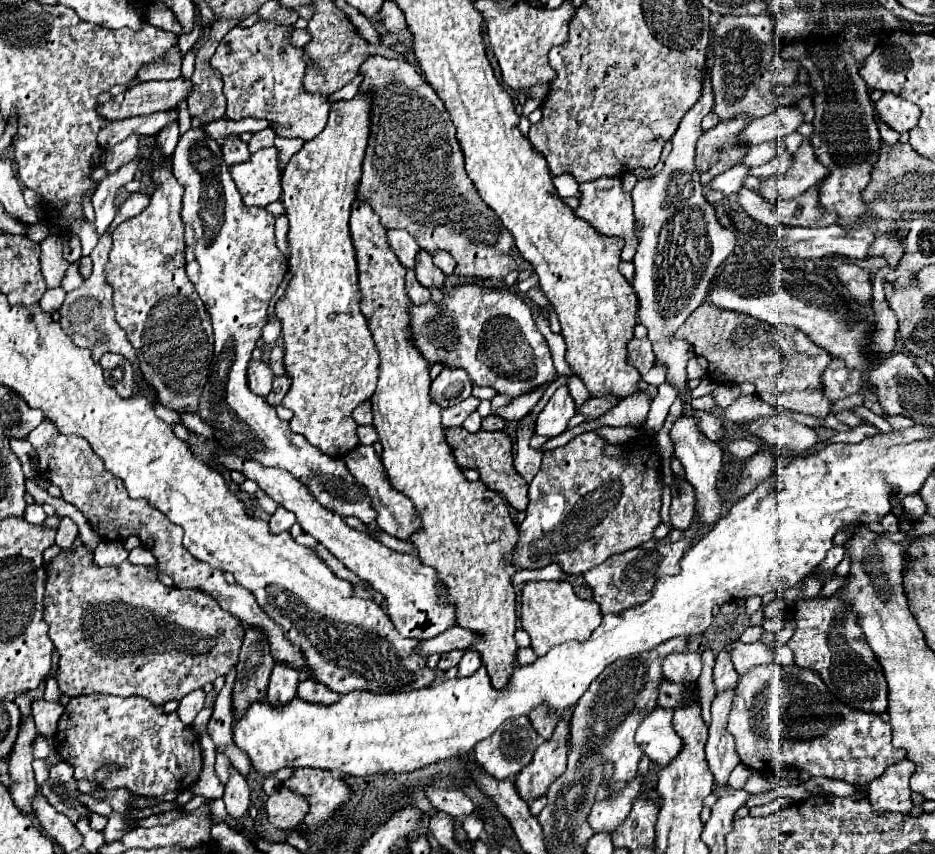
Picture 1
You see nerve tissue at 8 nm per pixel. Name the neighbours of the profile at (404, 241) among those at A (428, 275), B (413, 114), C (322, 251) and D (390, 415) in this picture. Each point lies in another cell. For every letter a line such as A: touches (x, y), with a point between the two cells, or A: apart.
A: touches (415, 257)
B: touches (408, 233)
C: apart
D: touches (392, 250)

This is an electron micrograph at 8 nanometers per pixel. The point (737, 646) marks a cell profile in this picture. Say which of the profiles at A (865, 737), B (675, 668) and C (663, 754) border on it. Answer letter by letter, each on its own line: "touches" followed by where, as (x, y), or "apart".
A: touches (757, 666)
B: apart
C: apart

